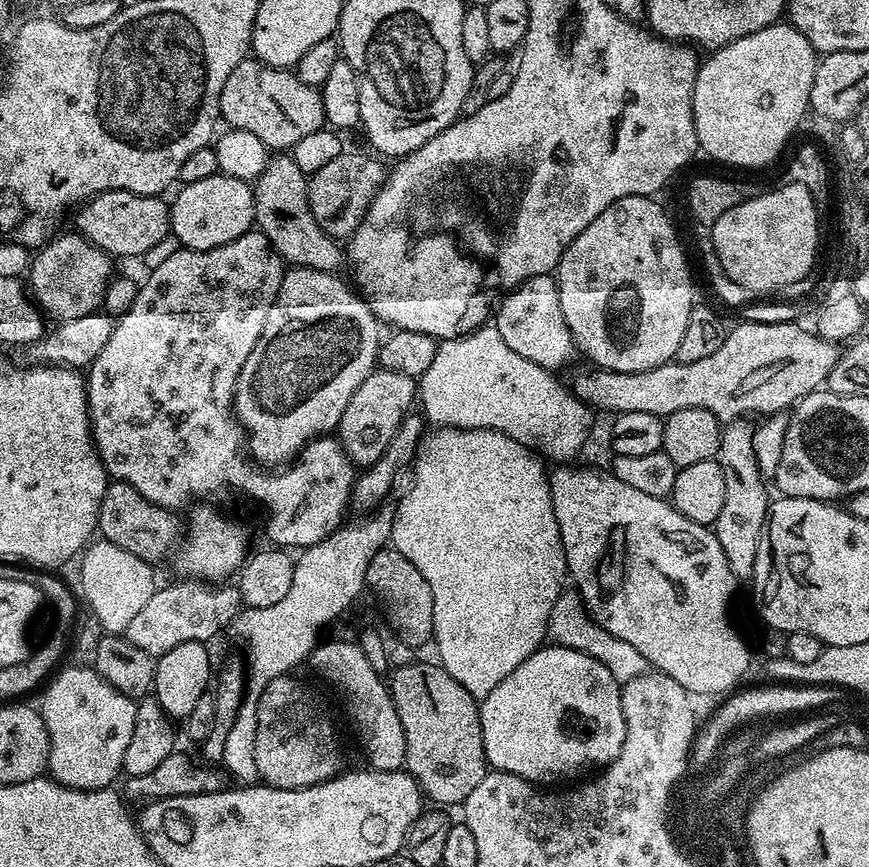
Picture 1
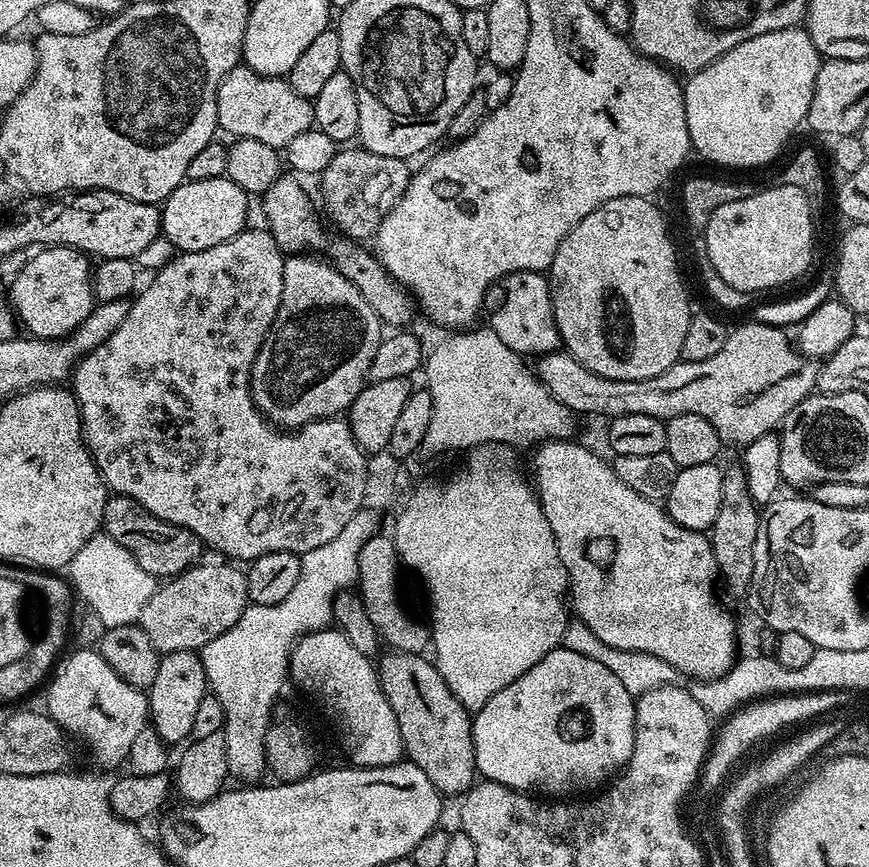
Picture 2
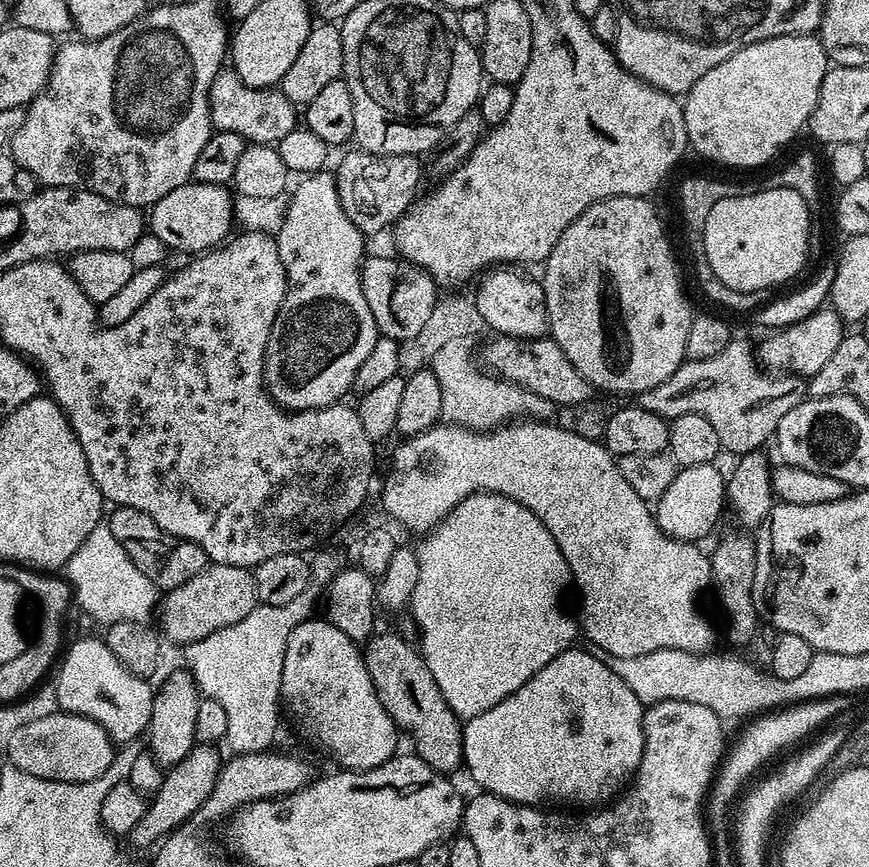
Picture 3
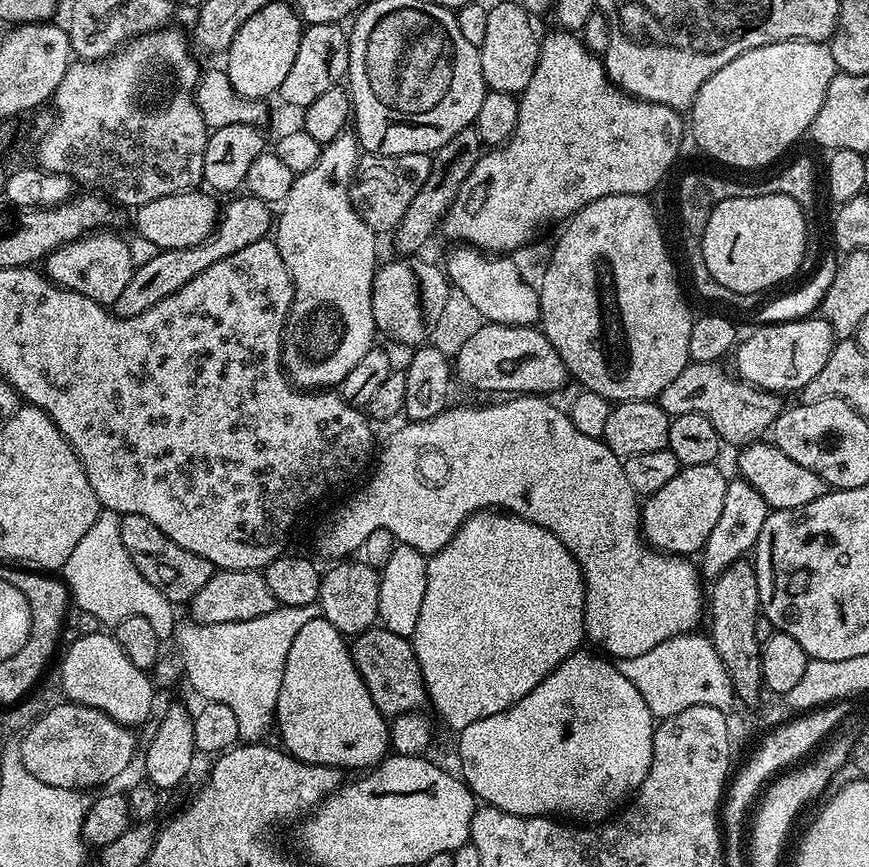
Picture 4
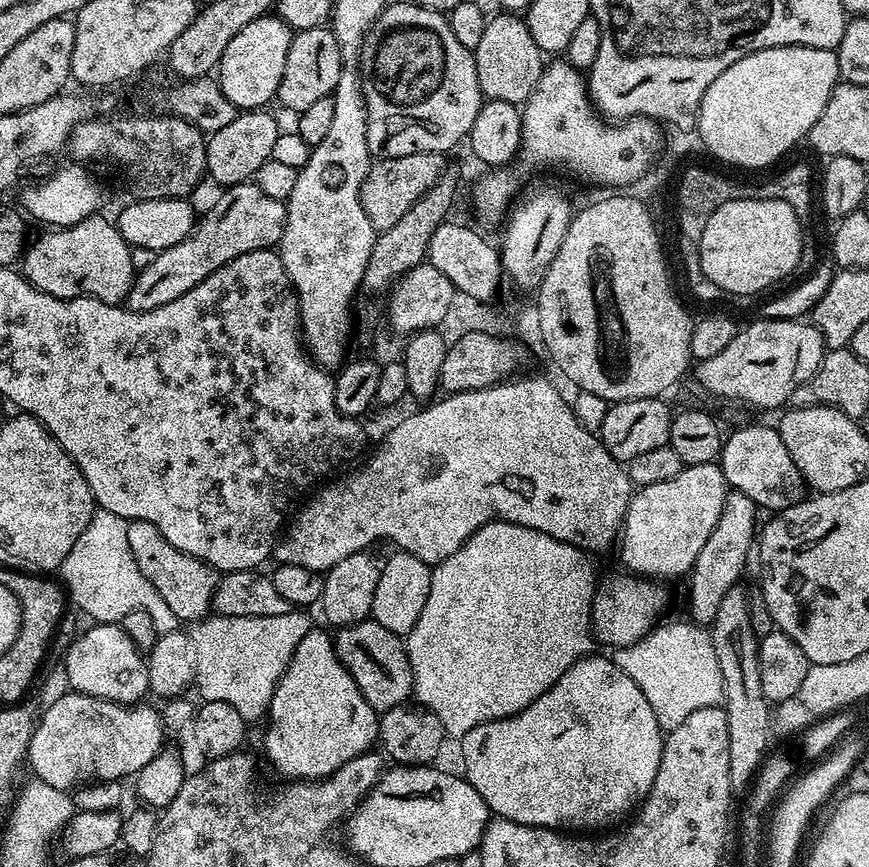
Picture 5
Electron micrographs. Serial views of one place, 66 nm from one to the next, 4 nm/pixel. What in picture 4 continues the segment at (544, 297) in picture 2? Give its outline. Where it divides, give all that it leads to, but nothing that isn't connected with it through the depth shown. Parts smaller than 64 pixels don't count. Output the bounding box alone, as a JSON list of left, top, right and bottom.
[442,246,540,325]

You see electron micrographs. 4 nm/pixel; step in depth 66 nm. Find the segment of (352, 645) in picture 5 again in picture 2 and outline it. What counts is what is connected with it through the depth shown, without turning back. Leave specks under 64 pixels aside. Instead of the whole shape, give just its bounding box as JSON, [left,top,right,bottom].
[378,650,478,797]

